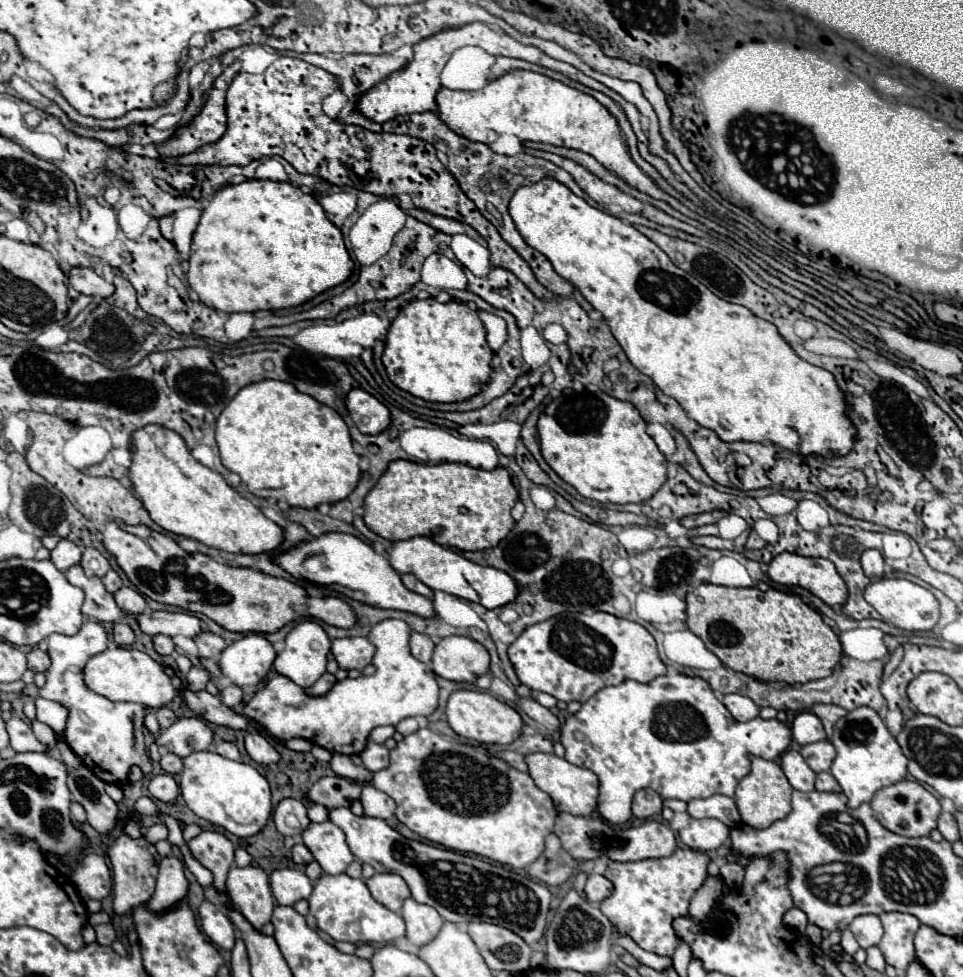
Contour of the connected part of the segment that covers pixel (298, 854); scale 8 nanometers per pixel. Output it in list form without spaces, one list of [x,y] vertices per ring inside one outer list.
[[[296,843],[296,845],[292,847],[292,859],[294,859],[294,863],[298,863],[298,865],[306,865],[306,863],[314,861],[312,853],[308,851],[308,847],[306,847],[304,843]]]

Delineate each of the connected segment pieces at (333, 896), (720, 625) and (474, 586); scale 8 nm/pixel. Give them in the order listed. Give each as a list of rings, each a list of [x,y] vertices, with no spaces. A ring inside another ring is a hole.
[[[346,873],[320,875],[308,899],[310,915],[316,917],[318,929],[326,931],[334,941],[350,943],[390,943],[404,935],[404,919],[378,903],[362,879],[352,879]]]
[[[702,583],[686,595],[686,625],[728,669],[746,673],[760,681],[784,681],[788,685],[796,685],[824,679],[842,659],[842,645],[838,635],[822,621],[822,615],[802,603],[800,597],[786,595],[776,589],[760,591],[758,587],[736,589]]]
[[[412,537],[412,539],[392,543],[392,547],[388,549],[388,561],[390,561],[392,569],[400,575],[412,573],[416,579],[420,579],[424,585],[428,585],[434,591],[436,589],[446,591],[460,599],[480,603],[486,609],[502,607],[502,605],[514,601],[514,597],[518,593],[518,585],[508,573],[492,569],[492,567],[476,565],[476,563],[464,559],[462,555],[458,555],[456,551],[434,543],[428,537]]]

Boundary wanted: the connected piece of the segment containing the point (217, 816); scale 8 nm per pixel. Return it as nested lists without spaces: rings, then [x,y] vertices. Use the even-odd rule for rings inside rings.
[[[194,751],[184,761],[180,773],[180,795],[186,805],[202,819],[222,827],[236,837],[256,835],[272,813],[272,795],[268,781],[242,761],[230,761],[214,751]]]

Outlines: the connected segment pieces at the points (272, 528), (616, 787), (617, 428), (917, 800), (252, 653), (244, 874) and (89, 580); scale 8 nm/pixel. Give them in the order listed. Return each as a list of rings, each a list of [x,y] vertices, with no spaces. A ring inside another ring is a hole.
[[[146,425],[146,427],[142,427],[134,433],[132,445],[134,445],[134,451],[132,451],[130,481],[134,483],[134,491],[140,495],[144,507],[148,509],[148,513],[152,517],[152,521],[158,523],[162,529],[166,529],[174,535],[196,539],[196,541],[200,541],[208,547],[214,547],[214,549],[222,549],[222,551],[228,551],[228,553],[248,553],[248,555],[270,553],[284,541],[282,527],[278,527],[274,521],[270,521],[248,499],[238,495],[222,479],[220,473],[198,463],[190,455],[190,449],[186,447],[184,439],[178,433],[164,429],[160,425]]]
[[[670,673],[670,675],[662,675],[662,677],[656,677],[654,681],[650,683],[636,683],[636,681],[624,681],[616,687],[606,687],[602,691],[598,691],[596,695],[592,695],[578,713],[570,715],[562,727],[562,745],[566,749],[566,759],[578,767],[586,767],[590,771],[594,771],[598,777],[600,777],[600,797],[598,797],[598,813],[608,821],[608,823],[626,823],[630,817],[632,817],[632,809],[630,809],[630,803],[632,803],[632,797],[638,789],[654,789],[662,799],[680,799],[680,801],[690,801],[690,799],[696,799],[696,797],[710,797],[710,795],[726,795],[726,797],[734,797],[734,789],[738,785],[738,781],[742,777],[746,777],[750,773],[750,755],[754,757],[768,757],[770,761],[774,761],[776,757],[780,757],[784,751],[788,751],[792,740],[799,742],[800,745],[806,745],[809,743],[816,743],[816,741],[822,741],[826,739],[824,735],[824,727],[822,727],[822,721],[810,711],[802,711],[795,715],[793,720],[793,726],[790,728],[786,723],[778,721],[778,719],[762,719],[762,717],[756,717],[752,721],[746,721],[746,723],[740,723],[736,721],[730,711],[722,705],[722,701],[718,701],[710,689],[710,685],[700,679],[700,677],[688,677],[684,673]]]
[[[572,393],[554,399],[538,419],[540,451],[556,475],[580,495],[598,503],[644,503],[666,481],[666,457],[646,433],[646,421],[632,403],[618,401],[606,393]]]
[[[906,779],[880,789],[872,797],[870,807],[882,827],[886,827],[888,831],[896,835],[904,835],[904,837],[928,837],[930,831],[936,829],[936,821],[940,815],[938,799],[930,791],[926,791],[918,781],[906,781]]]
[[[244,635],[226,647],[220,655],[222,673],[238,687],[256,687],[270,671],[276,659],[272,643],[264,635]]]
[[[232,865],[226,879],[228,893],[238,911],[254,925],[254,929],[262,929],[272,917],[274,895],[270,889],[270,879],[260,867],[236,867]]]
[[[74,565],[66,571],[66,579],[74,585],[80,587],[84,591],[84,605],[82,605],[82,613],[86,617],[94,617],[98,621],[112,621],[118,623],[120,621],[120,607],[114,601],[114,595],[108,593],[102,585],[102,581],[98,577],[86,577],[80,565]]]

